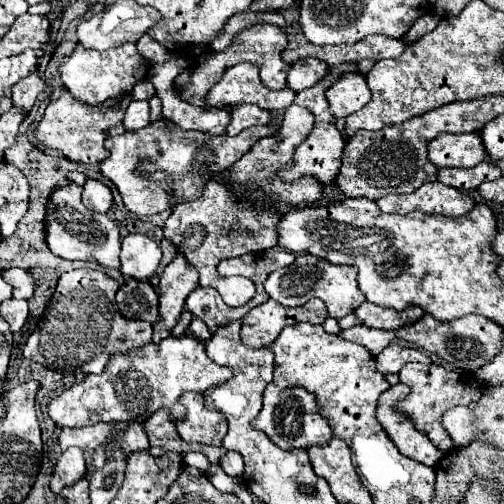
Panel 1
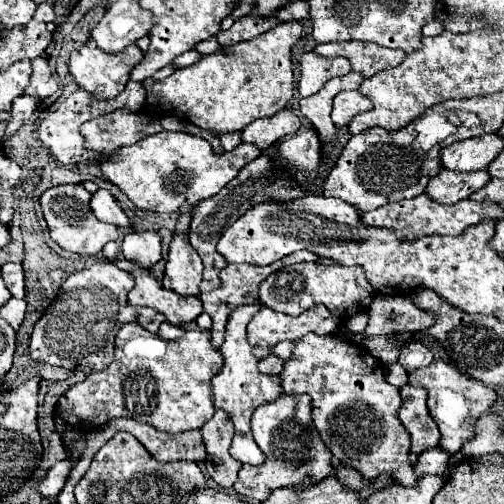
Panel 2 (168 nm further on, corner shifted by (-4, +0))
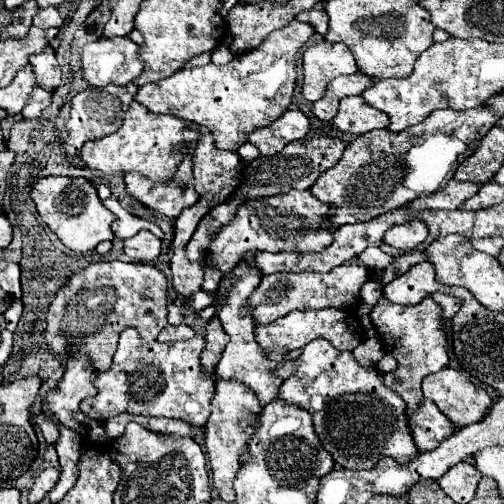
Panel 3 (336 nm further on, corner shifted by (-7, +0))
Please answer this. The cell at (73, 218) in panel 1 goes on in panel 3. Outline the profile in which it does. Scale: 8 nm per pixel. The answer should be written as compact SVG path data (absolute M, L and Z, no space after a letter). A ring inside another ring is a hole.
M46 176L34 184L30 192L40 218L48 228L60 238L60 242L74 252L94 252L94 248L104 240L114 240L110 224L114 216L106 210L96 194L96 188L86 178L64 178Z

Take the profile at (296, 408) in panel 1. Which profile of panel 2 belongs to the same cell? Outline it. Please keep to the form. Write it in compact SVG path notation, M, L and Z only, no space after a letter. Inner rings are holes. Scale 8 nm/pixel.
M281 394L275 402L257 408L251 418L251 430L257 446L267 456L267 460L261 466L247 466L239 470L239 478L233 486L237 494L263 502L269 498L273 490L279 488L279 484L301 484L305 478L313 478L313 482L321 482L321 478L333 472L331 452L325 448L311 420L309 396Z

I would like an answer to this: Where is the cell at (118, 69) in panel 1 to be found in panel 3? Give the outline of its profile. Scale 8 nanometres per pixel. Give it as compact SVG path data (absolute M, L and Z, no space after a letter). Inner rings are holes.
M100 38L84 46L82 70L90 86L124 86L142 74L144 64L130 38Z

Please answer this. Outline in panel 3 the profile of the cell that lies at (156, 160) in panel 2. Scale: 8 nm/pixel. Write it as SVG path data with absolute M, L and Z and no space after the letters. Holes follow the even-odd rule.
M188 150L188 154L184 154L182 158L182 164L174 172L174 176L164 182L144 178L142 174L136 174L136 172L126 172L124 174L126 190L130 196L134 196L150 210L176 218L184 208L196 204L196 200L200 198L200 194L194 190L192 160L194 160L194 154L192 150Z

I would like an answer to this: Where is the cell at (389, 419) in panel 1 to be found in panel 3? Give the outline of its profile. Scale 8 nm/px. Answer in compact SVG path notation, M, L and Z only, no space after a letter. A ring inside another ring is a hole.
M424 398L422 404L408 414L408 424L420 452L434 450L444 438L448 438L448 434L454 432L454 426L428 398Z

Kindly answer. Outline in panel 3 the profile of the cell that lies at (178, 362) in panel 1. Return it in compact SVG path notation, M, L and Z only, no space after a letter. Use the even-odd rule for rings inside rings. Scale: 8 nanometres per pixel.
M124 328L120 334L118 350L110 370L96 374L94 386L98 394L86 398L80 410L92 420L108 420L122 412L142 416L164 416L204 426L210 416L210 400L214 396L214 380L204 374L200 352L204 348L204 336L196 334L182 342L146 342L136 328Z

